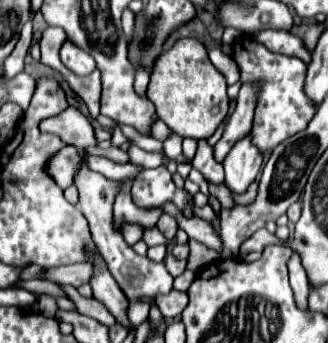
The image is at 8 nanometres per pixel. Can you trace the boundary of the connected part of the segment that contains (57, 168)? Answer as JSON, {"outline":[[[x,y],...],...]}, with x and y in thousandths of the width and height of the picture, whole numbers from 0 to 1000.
{"outline":[[[223,426],[186,431],[149,472],[143,472],[143,507],[186,542],[204,548],[223,536],[223,507],[241,484],[241,455]]]}

